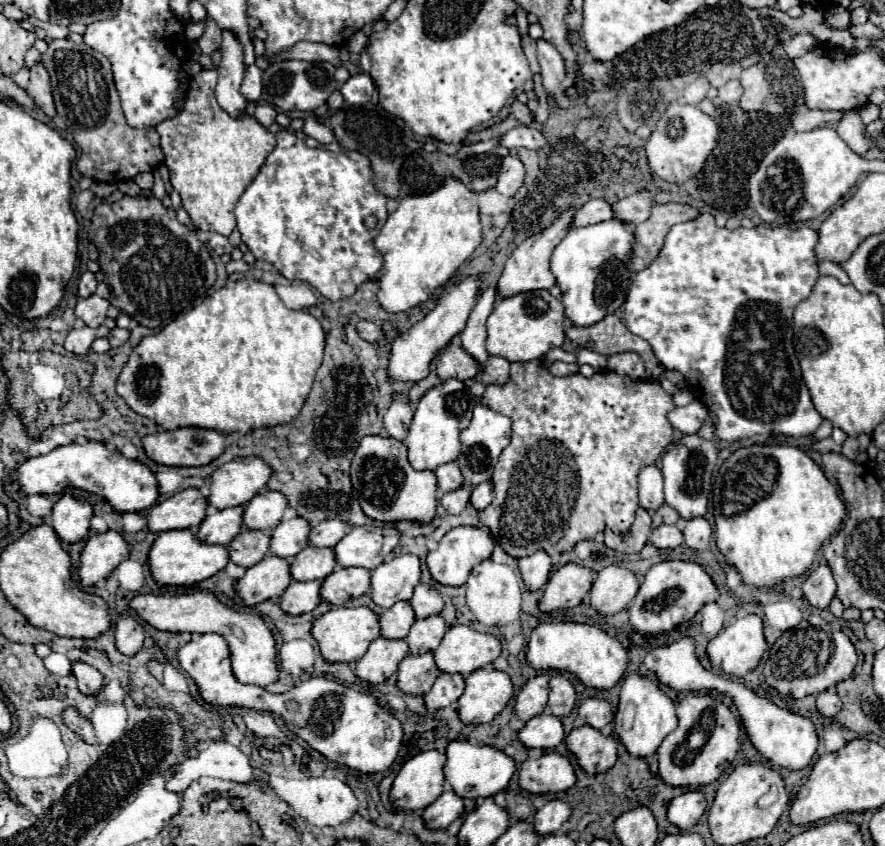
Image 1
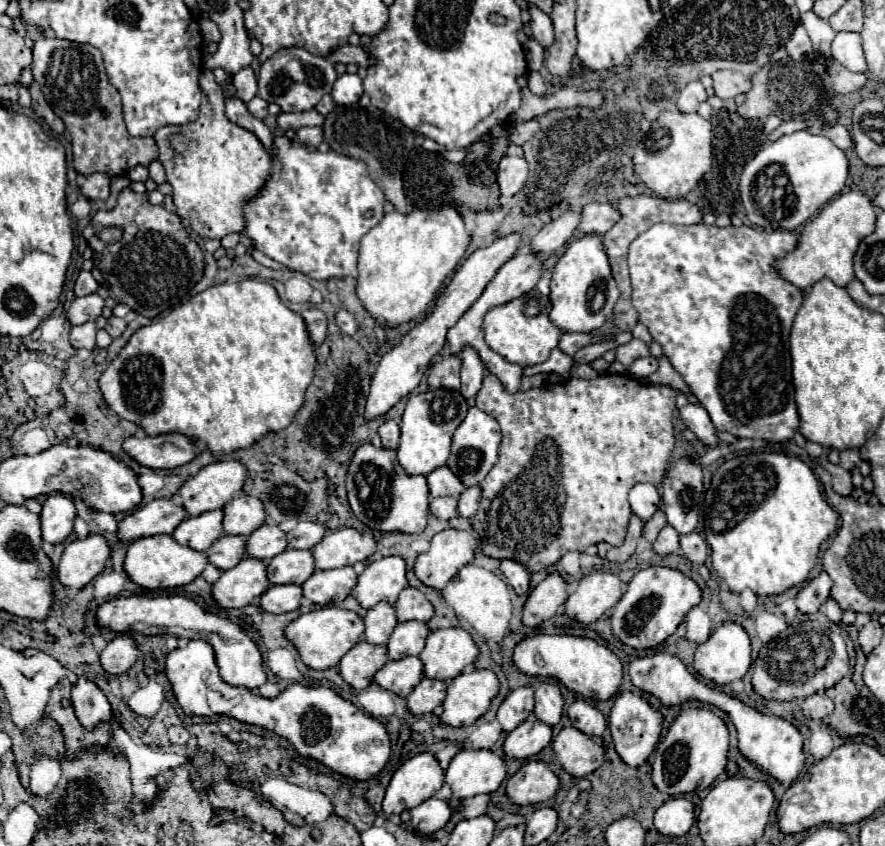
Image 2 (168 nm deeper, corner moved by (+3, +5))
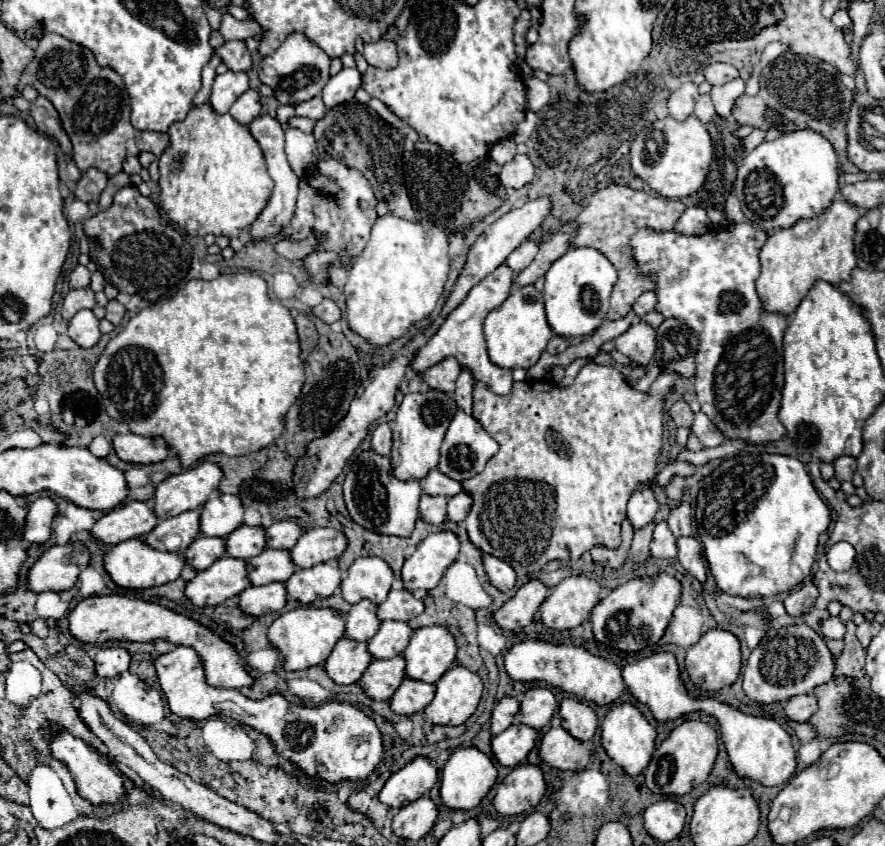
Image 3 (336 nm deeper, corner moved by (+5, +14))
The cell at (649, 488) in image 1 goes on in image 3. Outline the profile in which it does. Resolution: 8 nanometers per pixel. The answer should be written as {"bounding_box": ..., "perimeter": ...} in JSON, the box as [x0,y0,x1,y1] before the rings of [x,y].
{"bounding_box":[627,482,659,530],"perimeter":[[[647,482],[647,484],[641,484],[641,486],[633,492],[633,496],[631,496],[631,500],[629,500],[629,506],[627,506],[627,518],[631,520],[633,528],[639,530],[639,528],[645,528],[647,524],[653,522],[657,510],[659,510],[657,498],[655,498],[655,494],[653,494],[651,484]]]}

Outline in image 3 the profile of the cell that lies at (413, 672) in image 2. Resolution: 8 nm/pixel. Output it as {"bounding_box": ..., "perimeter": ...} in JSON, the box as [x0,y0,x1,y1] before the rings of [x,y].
{"bounding_box":[357,654,405,700],"perimeter":[[[401,654],[389,660],[373,660],[357,684],[371,700],[389,700],[395,688],[405,680],[403,668]]]}

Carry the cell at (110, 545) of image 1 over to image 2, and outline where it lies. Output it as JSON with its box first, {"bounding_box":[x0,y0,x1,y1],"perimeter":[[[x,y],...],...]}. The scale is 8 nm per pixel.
{"bounding_box":[57,535,111,589],"perimeter":[[[103,535],[75,539],[63,551],[57,577],[65,587],[81,589],[105,569],[109,557],[111,547]]]}

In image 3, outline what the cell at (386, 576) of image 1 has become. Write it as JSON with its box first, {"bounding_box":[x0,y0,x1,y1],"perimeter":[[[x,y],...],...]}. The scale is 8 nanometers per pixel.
{"bounding_box":[341,556,393,604],"perimeter":[[[367,556],[355,560],[347,576],[341,580],[341,596],[349,604],[357,604],[359,600],[369,600],[373,604],[381,604],[393,582],[393,572],[391,568],[377,556]]]}

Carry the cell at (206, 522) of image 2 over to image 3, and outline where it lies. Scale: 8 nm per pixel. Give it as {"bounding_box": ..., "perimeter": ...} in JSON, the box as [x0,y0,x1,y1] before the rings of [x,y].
{"bounding_box":[143,510,199,552],"perimeter":[[[189,510],[179,516],[161,520],[143,542],[155,550],[185,552],[187,544],[199,536],[199,510]]]}

